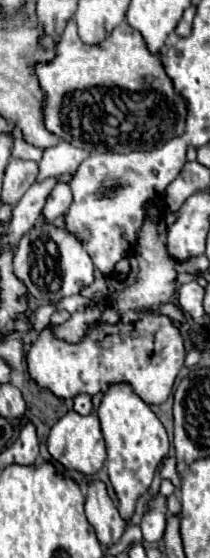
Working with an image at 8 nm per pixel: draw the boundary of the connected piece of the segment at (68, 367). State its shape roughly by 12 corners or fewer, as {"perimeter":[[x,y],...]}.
{"perimeter":[[164,314],[96,322],[76,344],[50,324],[32,380],[58,398],[130,382],[162,404],[184,366]]}

